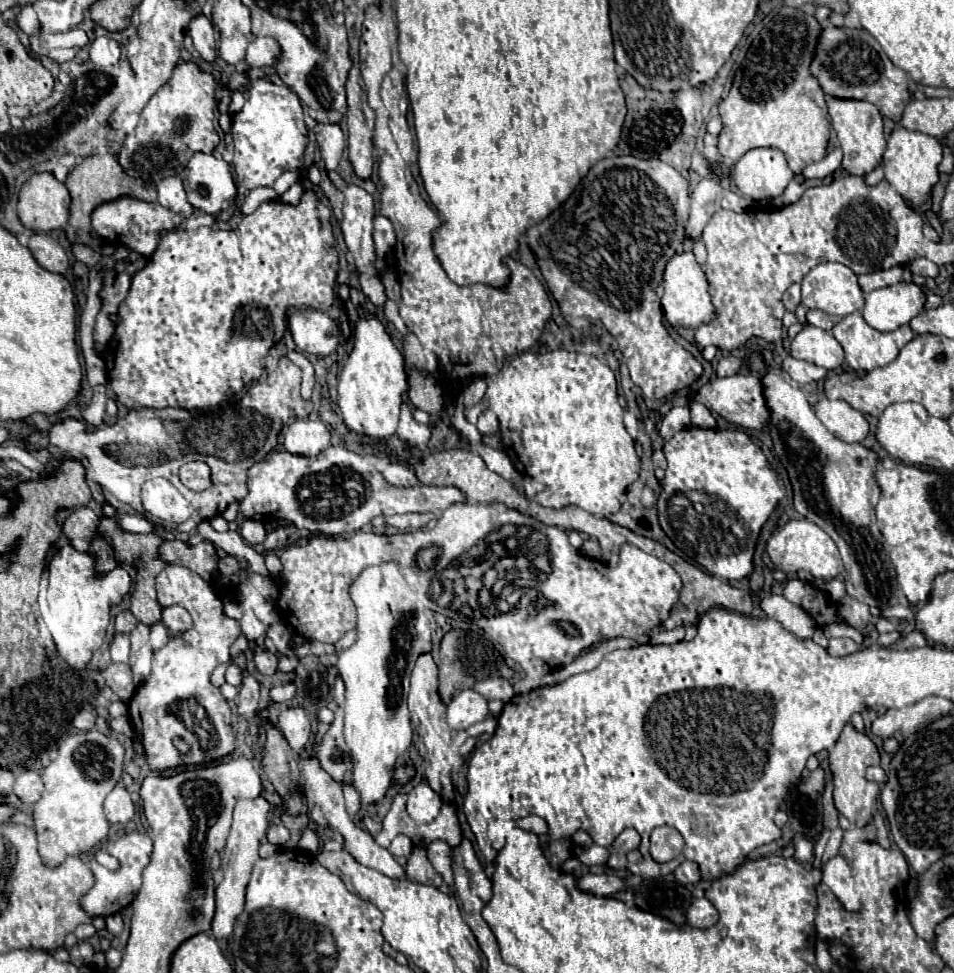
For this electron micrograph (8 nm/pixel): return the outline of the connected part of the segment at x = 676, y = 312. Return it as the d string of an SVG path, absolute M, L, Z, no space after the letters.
M679 253L667 263L663 287L665 287L665 293L661 297L663 315L673 327L697 329L705 323L711 323L717 317L717 309L713 307L711 297L707 293L707 277L703 269L697 265L693 253Z

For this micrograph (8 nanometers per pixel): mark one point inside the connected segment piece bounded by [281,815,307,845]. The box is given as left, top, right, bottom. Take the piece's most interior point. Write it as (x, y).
(296, 825)

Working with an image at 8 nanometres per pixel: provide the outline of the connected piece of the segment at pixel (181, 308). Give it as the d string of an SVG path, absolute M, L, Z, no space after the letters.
M305 191L301 197L299 205L285 205L281 201L267 201L263 203L255 213L243 217L239 227L235 231L213 231L213 229L203 229L199 235L189 235L185 229L173 229L161 235L161 241L153 253L153 257L147 261L147 265L133 275L131 289L127 299L119 307L119 317L121 321L117 323L115 329L115 341L117 347L113 351L113 363L107 373L109 385L115 391L117 399L127 405L127 407L153 407L153 409L163 409L163 407L183 407L183 409L195 409L195 407L215 407L221 401L233 397L241 389L251 387L253 381L257 381L265 369L265 355L267 351L277 345L287 329L285 325L285 313L291 309L299 307L315 307L325 311L335 302L336 277L337 277L337 251L335 251L335 239L331 231L331 209L323 205L315 191Z

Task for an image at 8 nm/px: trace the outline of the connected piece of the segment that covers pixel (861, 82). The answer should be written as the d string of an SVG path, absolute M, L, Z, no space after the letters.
M823 27L821 35L817 39L817 49L813 53L813 61L811 61L811 75L819 81L821 89L825 95L833 97L833 99L857 99L857 101L869 101L873 103L881 115L889 117L891 121L899 123L905 105L911 101L911 93L909 93L909 81L907 81L907 73L903 73L899 67L895 67L891 63L891 59L885 55L885 51L881 49L881 45L875 41L875 37L871 33L867 33L865 29L849 29L849 27Z

